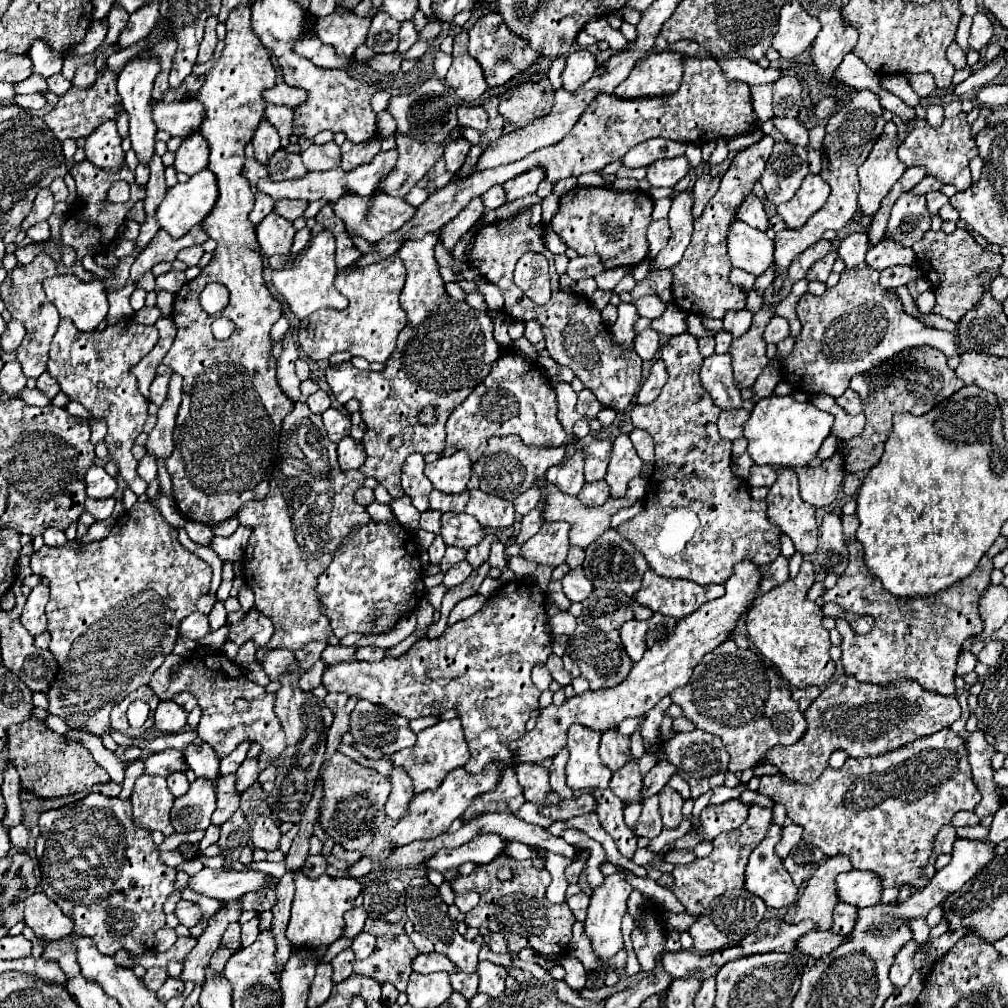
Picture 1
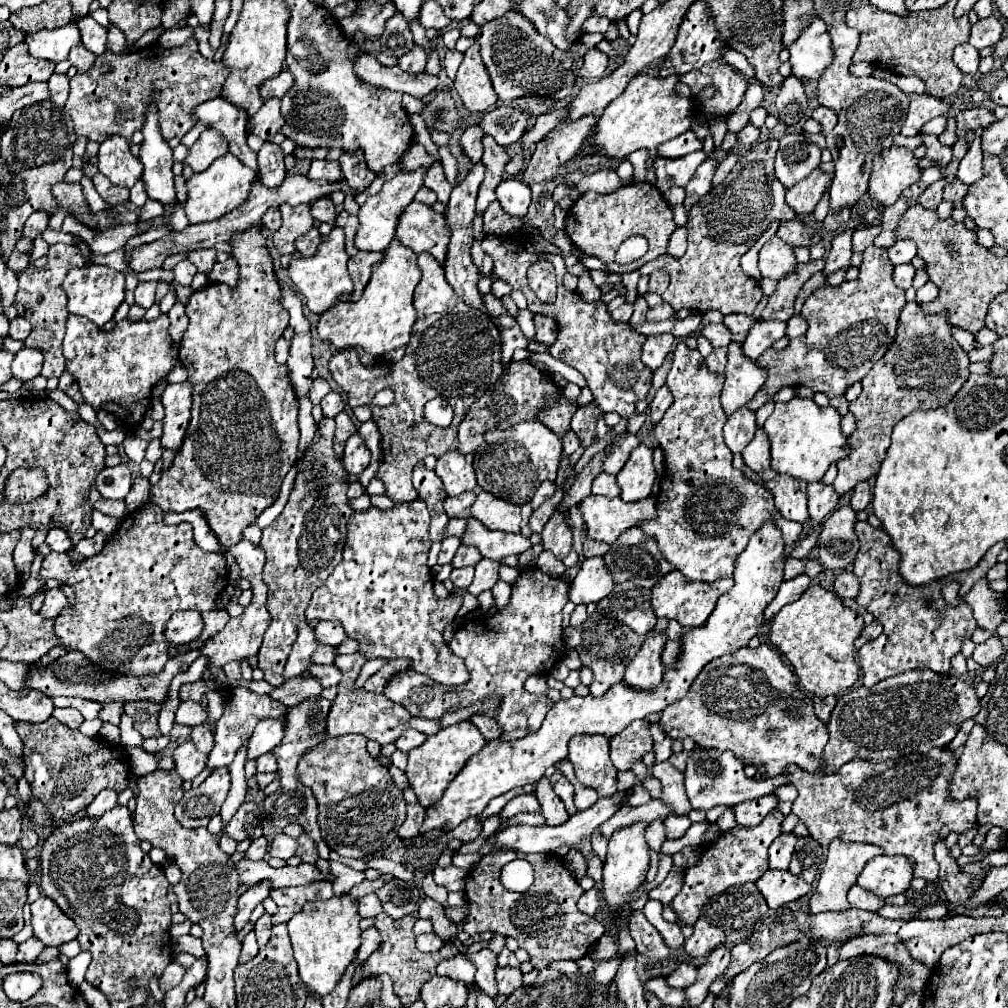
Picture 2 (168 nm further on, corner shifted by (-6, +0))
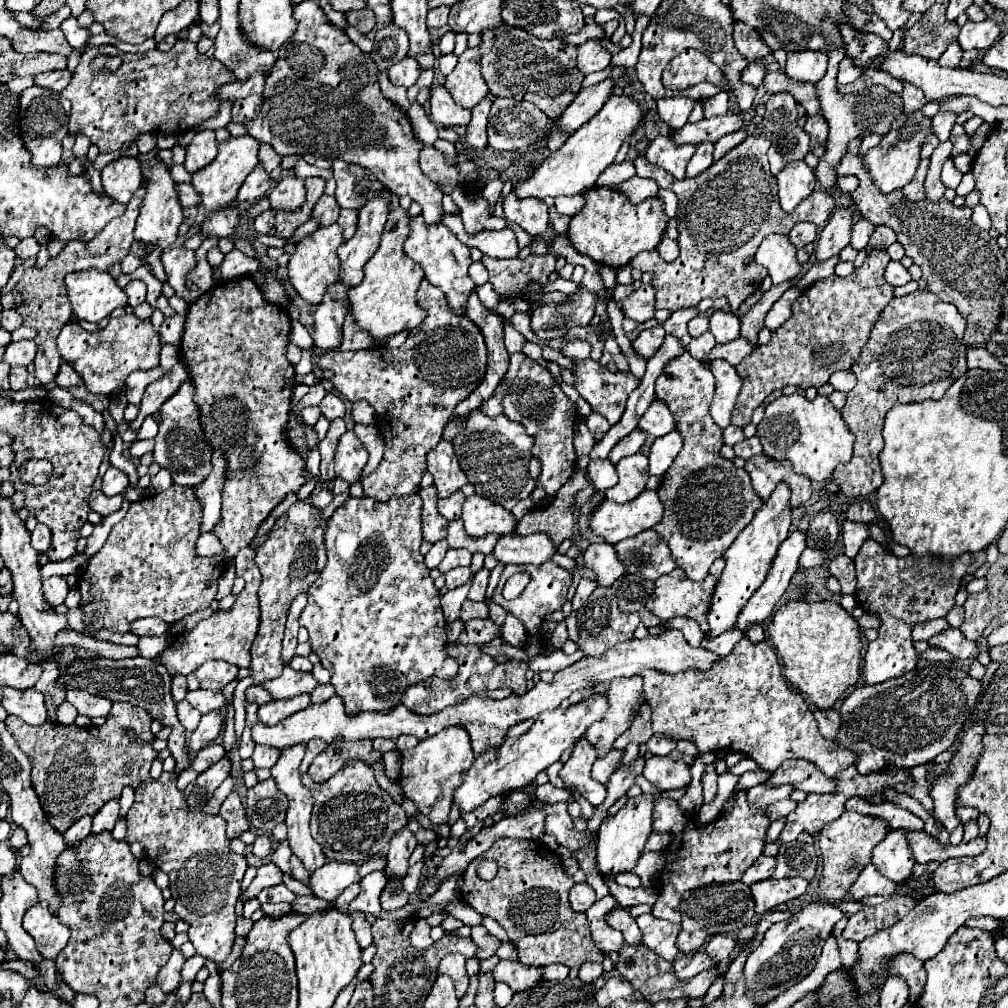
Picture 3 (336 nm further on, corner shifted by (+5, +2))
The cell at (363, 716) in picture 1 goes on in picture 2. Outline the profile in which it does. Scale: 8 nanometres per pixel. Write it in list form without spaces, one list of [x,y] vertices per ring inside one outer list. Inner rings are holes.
[[[405,729],[405,731],[401,733],[401,737],[395,741],[395,747],[407,753],[407,751],[411,751],[411,749],[419,747],[425,739],[427,739],[427,735],[419,733],[417,729]]]

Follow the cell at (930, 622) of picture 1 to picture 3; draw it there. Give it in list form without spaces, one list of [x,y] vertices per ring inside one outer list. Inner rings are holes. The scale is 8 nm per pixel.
[[[866,539],[856,555],[856,601],[858,605],[872,615],[882,619],[882,627],[878,629],[878,639],[868,645],[864,655],[864,683],[876,685],[894,677],[902,677],[904,673],[916,667],[916,649],[912,641],[912,627],[916,623],[926,623],[930,619],[944,617],[954,607],[954,595],[960,589],[960,583],[966,573],[974,573],[986,561],[986,553],[964,553],[956,559],[938,559],[938,557],[896,557],[874,539]]]

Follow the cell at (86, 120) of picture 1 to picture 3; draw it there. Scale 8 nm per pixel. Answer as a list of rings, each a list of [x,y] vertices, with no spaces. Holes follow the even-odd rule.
[[[178,41],[178,45],[166,53],[160,49],[146,51],[144,55],[122,53],[122,65],[118,71],[92,71],[90,61],[98,55],[120,53],[112,45],[100,47],[88,49],[82,55],[82,61],[74,71],[74,79],[60,93],[72,103],[70,133],[78,133],[78,129],[82,129],[84,135],[98,145],[100,153],[118,151],[126,141],[132,143],[142,133],[158,131],[164,135],[182,135],[198,127],[202,121],[218,115],[218,89],[236,79],[224,63],[216,57],[198,53],[196,45],[190,41]]]

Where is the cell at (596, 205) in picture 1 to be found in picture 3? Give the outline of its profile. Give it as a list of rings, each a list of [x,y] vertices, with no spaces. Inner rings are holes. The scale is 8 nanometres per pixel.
[[[594,187],[586,191],[586,199],[586,207],[570,221],[568,239],[578,253],[588,255],[596,263],[620,269],[628,265],[638,253],[652,251],[662,241],[668,225],[662,199],[650,197],[640,205],[634,205],[624,193],[610,187]]]

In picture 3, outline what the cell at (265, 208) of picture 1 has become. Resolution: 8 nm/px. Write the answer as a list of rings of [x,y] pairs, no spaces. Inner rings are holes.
[[[270,209],[270,211],[264,211],[264,213],[258,215],[256,221],[254,221],[256,233],[270,233],[272,225],[274,225],[274,211],[272,211],[272,209]]]

